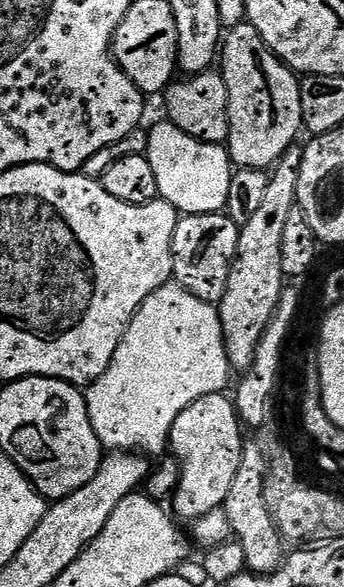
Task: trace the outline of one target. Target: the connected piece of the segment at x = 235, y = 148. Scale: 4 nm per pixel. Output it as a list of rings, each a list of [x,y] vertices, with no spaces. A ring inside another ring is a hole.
[[[242,23],[231,29],[222,40],[222,75],[228,91],[228,121],[230,130],[226,147],[232,157],[233,165],[240,168],[258,168],[268,170],[288,153],[289,148],[297,143],[296,135],[302,132],[304,115],[302,114],[302,98],[300,97],[301,81],[293,72],[272,53],[270,46],[258,34],[253,24]]]

